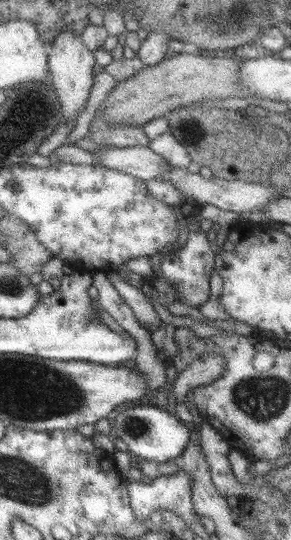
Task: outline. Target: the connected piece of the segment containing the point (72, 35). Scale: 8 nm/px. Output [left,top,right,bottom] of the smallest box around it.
[51,32,96,122]

